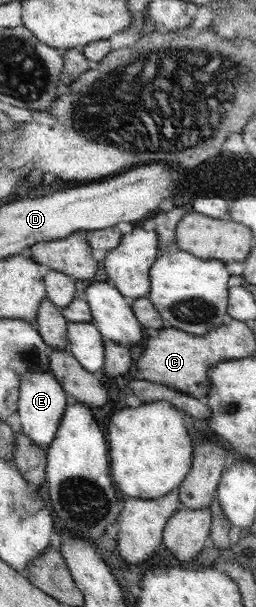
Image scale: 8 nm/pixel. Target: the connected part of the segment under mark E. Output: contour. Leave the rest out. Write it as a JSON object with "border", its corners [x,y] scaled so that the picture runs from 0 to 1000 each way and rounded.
{"border":[[[105,613],[86,628],[82,654],[70,659],[82,707],[113,723],[156,733],[176,743],[219,718],[230,699],[270,667],[270,651],[246,643],[242,631],[191,613]]]}

